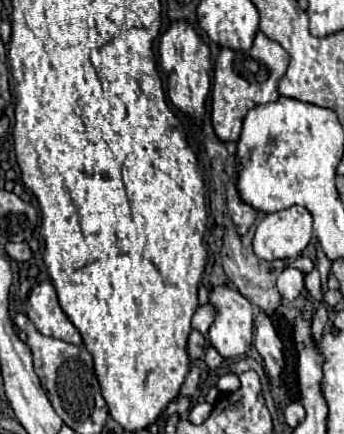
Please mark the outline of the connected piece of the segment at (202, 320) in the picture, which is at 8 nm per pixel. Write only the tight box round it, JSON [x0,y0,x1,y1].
[192,303,216,335]

